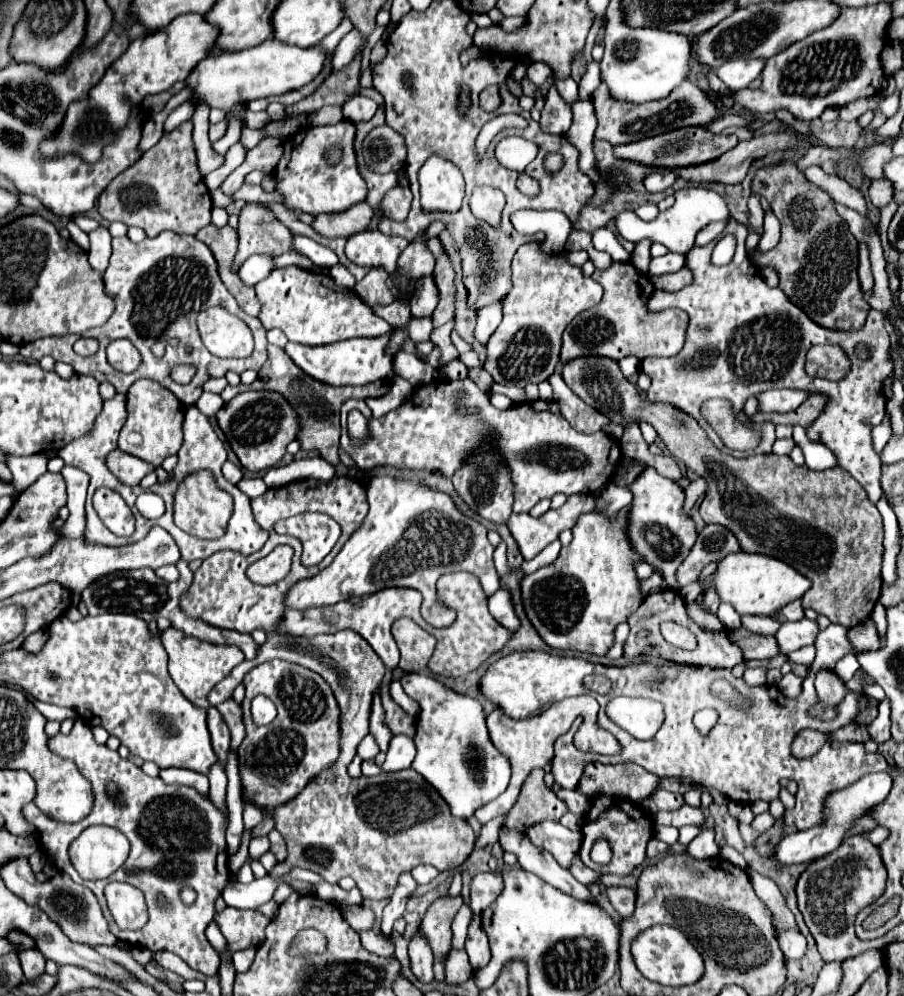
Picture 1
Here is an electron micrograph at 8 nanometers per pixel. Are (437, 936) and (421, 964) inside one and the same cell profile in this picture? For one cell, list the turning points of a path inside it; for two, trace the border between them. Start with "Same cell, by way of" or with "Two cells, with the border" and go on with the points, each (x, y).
Two cells, with the border (419, 928), (423, 931), (423, 936), (426, 936), (433, 951), (434, 980)

